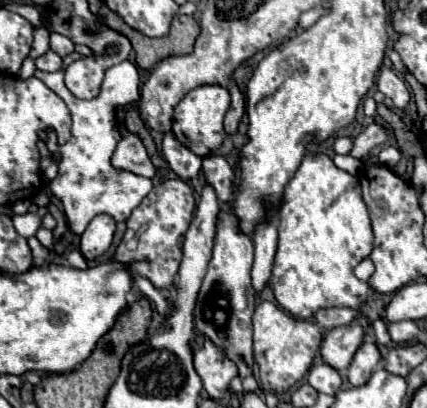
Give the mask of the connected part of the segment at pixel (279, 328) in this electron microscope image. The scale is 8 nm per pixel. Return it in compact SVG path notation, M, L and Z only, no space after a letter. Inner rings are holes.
M261 302L255 308L253 314L253 352L255 352L255 364L257 364L257 380L263 392L287 392L293 388L295 382L299 382L307 370L311 368L311 362L319 350L321 336L325 330L331 330L335 326L345 326L357 318L365 318L363 312L355 308L321 308L317 312L317 322L313 320L301 320L293 322L293 316L281 310L273 302Z

